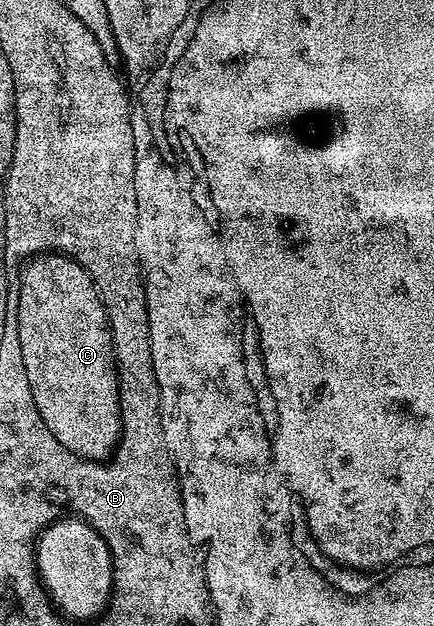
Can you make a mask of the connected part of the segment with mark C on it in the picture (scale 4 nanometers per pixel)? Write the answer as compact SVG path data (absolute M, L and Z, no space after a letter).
M41 253L25 262L22 267L24 276L18 280L20 296L18 297L18 339L22 345L22 363L26 365L26 377L30 381L30 389L34 397L33 406L38 409L40 422L45 423L50 433L67 451L72 451L84 461L104 461L117 450L120 433L126 425L120 420L120 377L116 365L116 352L112 341L110 312L104 305L102 292L96 280L88 274L88 270L73 256L67 253Z

